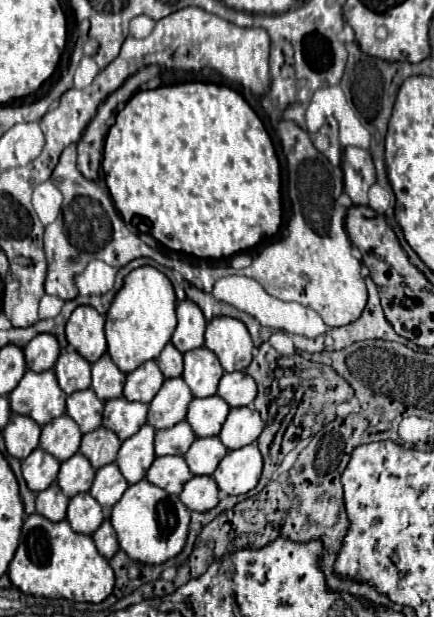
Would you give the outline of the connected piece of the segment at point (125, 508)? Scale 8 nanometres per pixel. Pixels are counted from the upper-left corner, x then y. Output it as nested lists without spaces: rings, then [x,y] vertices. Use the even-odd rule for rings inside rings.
[[[147,479],[129,485],[111,511],[111,525],[119,537],[119,547],[129,555],[129,559],[143,565],[161,565],[177,557],[187,543],[189,521],[191,513],[181,499],[177,495],[167,495]]]

